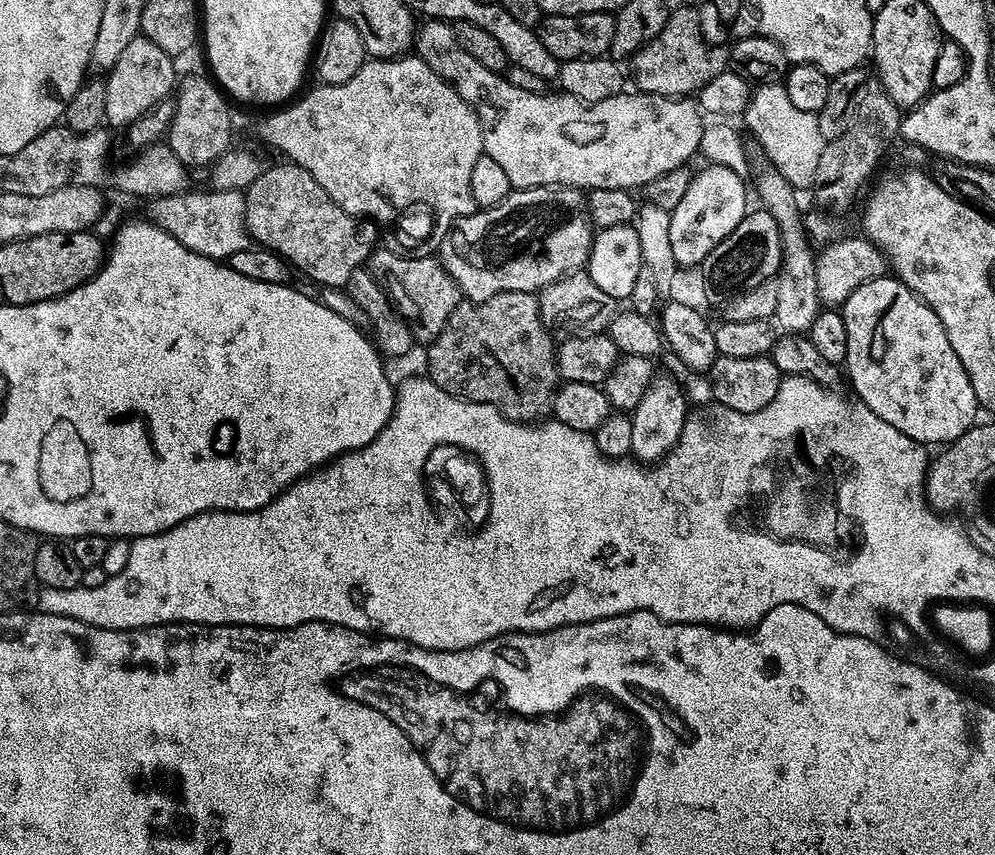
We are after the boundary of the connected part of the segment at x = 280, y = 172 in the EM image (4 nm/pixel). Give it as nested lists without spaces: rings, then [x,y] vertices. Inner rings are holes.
[[[283,162],[284,164],[276,164],[273,168],[265,167],[261,171],[260,177],[249,186],[244,192],[244,225],[248,228],[249,237],[259,247],[268,248],[272,252],[276,252],[279,256],[283,256],[289,264],[292,265],[293,269],[297,273],[305,272],[310,279],[316,284],[325,284],[323,287],[328,290],[340,290],[345,287],[344,283],[351,278],[356,272],[356,267],[363,265],[367,261],[370,255],[370,247],[364,241],[364,236],[360,233],[357,217],[346,214],[346,210],[342,210],[342,206],[338,206],[338,202],[334,202],[334,198],[330,198],[322,186],[318,186],[318,182],[314,182],[314,178],[310,178],[310,174],[306,170],[302,170],[298,165],[291,162]]]

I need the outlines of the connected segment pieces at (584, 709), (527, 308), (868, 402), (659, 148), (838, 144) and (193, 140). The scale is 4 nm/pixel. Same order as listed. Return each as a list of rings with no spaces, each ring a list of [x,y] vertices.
[[[376,660],[376,664],[344,668],[344,672],[328,672],[324,688],[332,696],[348,700],[348,704],[360,704],[360,708],[384,716],[408,740],[408,748],[420,756],[420,764],[432,772],[432,780],[440,784],[440,792],[448,800],[456,800],[460,808],[476,812],[480,820],[492,820],[492,824],[512,828],[512,832],[576,836],[576,832],[608,824],[612,816],[620,816],[632,804],[636,784],[640,784],[640,776],[644,776],[644,768],[652,760],[652,724],[632,704],[632,692],[628,692],[628,700],[620,700],[616,692],[608,692],[600,684],[580,688],[564,708],[552,708],[552,712],[520,712],[520,708],[512,708],[508,704],[508,688],[496,676],[484,676],[472,688],[456,688],[456,684],[444,684],[444,680],[436,680],[424,668],[404,664],[404,660]]]
[[[503,292],[494,294],[494,298],[486,298],[475,302],[462,302],[450,314],[446,326],[427,345],[427,375],[442,390],[453,391],[464,400],[472,400],[476,404],[489,404],[498,409],[504,416],[521,422],[536,422],[543,412],[549,411],[552,394],[561,379],[556,368],[557,345],[552,344],[549,329],[540,317],[540,302],[530,292]]]
[[[885,274],[866,282],[866,286],[858,286],[850,298],[846,298],[842,315],[848,342],[846,376],[852,379],[855,399],[878,414],[882,422],[925,446],[951,445],[953,440],[966,434],[966,430],[977,423],[974,386],[962,362],[958,362],[958,354],[954,354],[954,346],[950,346],[950,338],[946,338],[946,330],[938,314],[934,314],[931,306],[914,295],[895,275]]]
[[[425,19],[417,27],[414,52],[449,84],[473,108],[480,118],[484,135],[484,155],[494,158],[513,189],[563,186],[577,190],[594,188],[643,189],[651,180],[683,168],[692,155],[699,153],[703,119],[691,99],[674,96],[650,96],[639,90],[622,90],[618,95],[587,104],[559,90],[531,92],[508,81],[507,75],[487,69],[473,55],[460,48],[453,25],[447,20]]]
[[[870,90],[862,98],[862,106],[858,106],[856,121],[842,134],[842,138],[834,138],[825,143],[822,150],[822,159],[818,162],[818,174],[814,174],[814,193],[816,200],[829,213],[844,212],[851,206],[856,195],[860,192],[860,187],[868,180],[868,175],[876,168],[876,163],[880,160],[880,155],[888,148],[888,143],[892,139],[900,136],[900,121],[902,119],[902,109],[893,102],[883,90]]]
[[[188,76],[185,80],[183,77],[174,92],[172,121],[166,133],[166,143],[185,166],[211,165],[229,151],[231,145],[228,144],[232,140],[232,112],[228,109],[229,101],[225,93],[205,76]]]

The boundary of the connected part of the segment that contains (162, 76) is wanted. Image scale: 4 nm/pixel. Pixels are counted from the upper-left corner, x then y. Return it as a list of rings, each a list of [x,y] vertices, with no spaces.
[[[139,34],[130,42],[130,46],[118,57],[112,69],[106,72],[106,114],[105,121],[120,130],[138,122],[147,112],[165,103],[173,95],[178,84],[176,76],[177,61],[162,50],[162,46],[154,46],[150,38]]]

